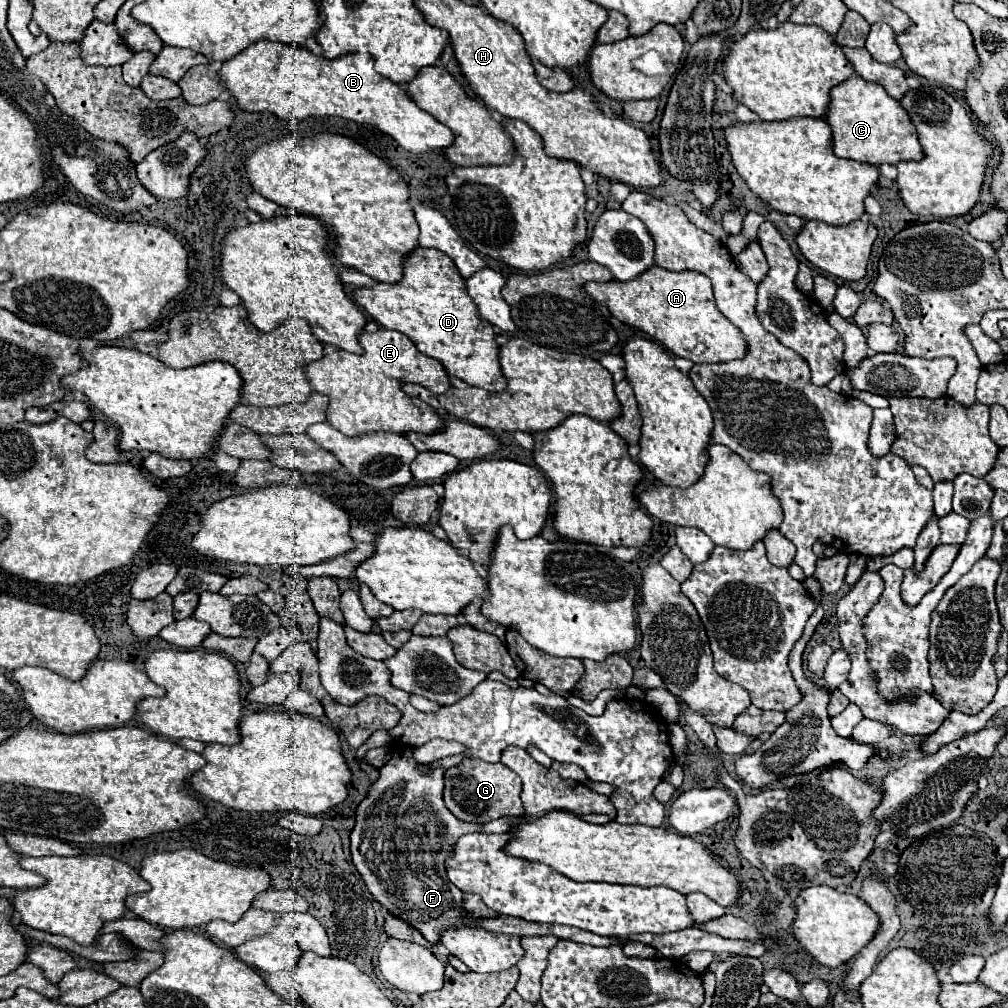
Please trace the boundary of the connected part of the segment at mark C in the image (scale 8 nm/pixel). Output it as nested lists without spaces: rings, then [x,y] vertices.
[[[852,76],[846,82],[834,86],[824,120],[832,128],[834,154],[840,158],[868,162],[874,166],[922,158],[918,134],[906,110],[902,110],[898,100],[888,96],[880,84],[870,84],[858,76]]]

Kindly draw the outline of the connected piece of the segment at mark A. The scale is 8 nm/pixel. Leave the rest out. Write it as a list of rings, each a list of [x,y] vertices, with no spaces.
[[[654,266],[642,272],[642,276],[626,282],[586,282],[584,290],[596,302],[606,304],[620,322],[646,332],[664,344],[674,356],[690,358],[694,362],[728,362],[742,358],[746,352],[746,340],[740,330],[720,314],[712,296],[710,280],[700,272],[672,272]]]

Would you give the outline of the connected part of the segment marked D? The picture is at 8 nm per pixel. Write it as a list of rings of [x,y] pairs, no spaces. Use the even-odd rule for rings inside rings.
[[[418,246],[410,254],[406,254],[402,268],[404,268],[404,276],[400,282],[396,282],[396,284],[378,282],[370,288],[368,286],[356,288],[352,292],[352,300],[384,328],[406,334],[422,354],[436,358],[450,376],[456,376],[456,378],[464,380],[466,384],[484,388],[488,392],[502,392],[506,388],[506,380],[502,376],[500,362],[498,362],[498,344],[492,340],[496,330],[492,328],[490,322],[480,318],[478,308],[472,304],[470,296],[466,294],[464,278],[458,274],[454,262],[444,252]]]

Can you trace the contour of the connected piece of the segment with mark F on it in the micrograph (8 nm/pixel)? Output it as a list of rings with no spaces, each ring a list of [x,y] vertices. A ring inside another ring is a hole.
[[[396,748],[392,758],[380,768],[380,778],[372,784],[368,790],[368,796],[360,802],[356,808],[356,824],[350,834],[350,852],[352,852],[352,862],[360,876],[366,882],[366,888],[370,894],[386,906],[394,916],[412,922],[414,928],[422,932],[422,936],[430,944],[438,944],[442,932],[450,926],[462,926],[464,920],[474,922],[466,908],[462,906],[464,894],[460,888],[450,884],[444,868],[444,860],[452,854],[454,842],[468,832],[486,832],[486,834],[496,834],[496,832],[506,832],[508,822],[504,820],[494,820],[490,824],[466,824],[464,820],[458,820],[450,810],[444,806],[442,800],[442,790],[444,790],[444,770],[428,770],[424,772],[418,762],[412,760],[412,748]]]

